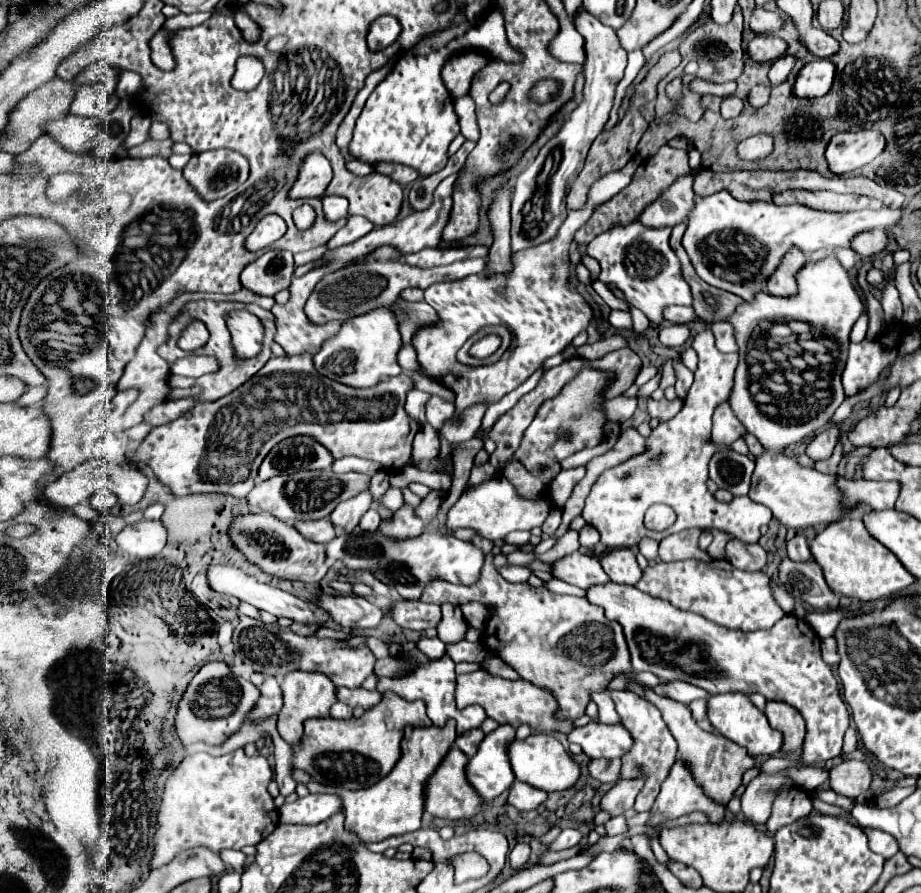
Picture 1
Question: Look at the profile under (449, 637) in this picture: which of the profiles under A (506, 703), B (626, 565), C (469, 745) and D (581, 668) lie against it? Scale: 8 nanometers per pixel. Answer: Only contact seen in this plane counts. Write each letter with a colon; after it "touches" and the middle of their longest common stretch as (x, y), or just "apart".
A: apart
B: apart
C: apart
D: touches (451, 603)

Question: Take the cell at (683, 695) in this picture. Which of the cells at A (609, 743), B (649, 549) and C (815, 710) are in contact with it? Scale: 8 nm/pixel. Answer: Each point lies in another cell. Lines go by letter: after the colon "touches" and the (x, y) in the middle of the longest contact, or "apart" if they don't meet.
A: apart
B: apart
C: touches (688, 683)

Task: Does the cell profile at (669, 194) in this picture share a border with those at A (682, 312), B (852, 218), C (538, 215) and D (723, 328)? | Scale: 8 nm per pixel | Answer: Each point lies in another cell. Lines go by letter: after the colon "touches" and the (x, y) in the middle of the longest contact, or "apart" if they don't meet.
A: apart
B: touches (692, 209)
C: apart
D: apart

